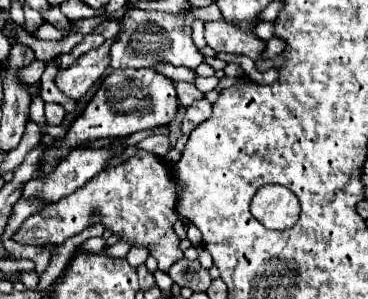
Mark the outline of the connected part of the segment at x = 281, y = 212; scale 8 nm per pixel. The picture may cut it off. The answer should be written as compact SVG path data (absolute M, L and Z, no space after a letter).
M264 185L254 195L250 211L268 229L288 229L298 221L300 201L282 185Z

